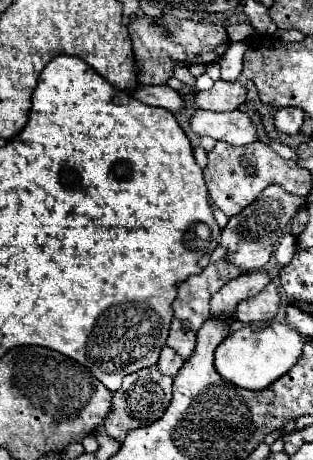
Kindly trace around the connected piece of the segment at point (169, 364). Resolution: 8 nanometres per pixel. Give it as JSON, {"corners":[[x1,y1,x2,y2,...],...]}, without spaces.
{"corners":[[165,346,165,348,161,350,161,358,159,358,157,368,159,368,163,374,167,374,167,376,177,376,179,368,183,366,183,362,185,362,185,360,183,360,175,350,171,350,169,346]]}

